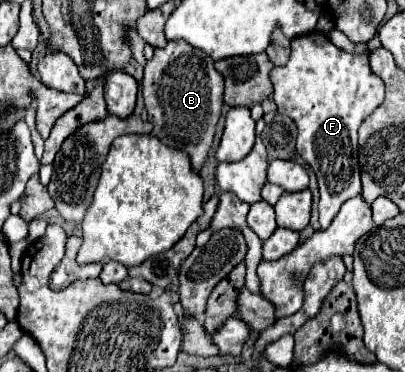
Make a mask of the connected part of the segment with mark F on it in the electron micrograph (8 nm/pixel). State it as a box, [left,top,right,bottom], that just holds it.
[270,33,384,229]

